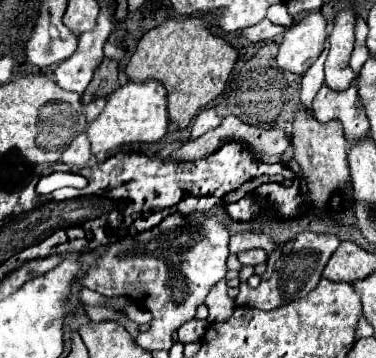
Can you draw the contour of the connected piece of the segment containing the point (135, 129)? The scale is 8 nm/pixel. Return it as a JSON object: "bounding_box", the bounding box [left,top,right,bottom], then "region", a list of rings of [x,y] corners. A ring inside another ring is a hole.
{"bounding_box":[87,80,167,152],"region":[[[149,80],[145,84],[127,82],[119,90],[115,90],[103,108],[103,112],[89,124],[87,138],[91,142],[91,152],[117,152],[131,144],[147,144],[157,142],[167,132],[167,92],[163,84]]]}

